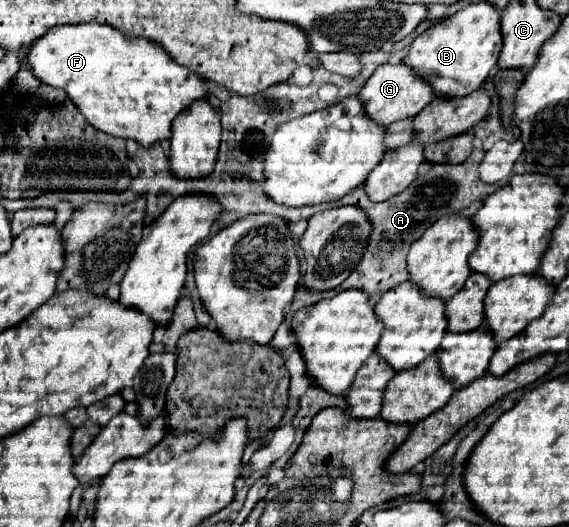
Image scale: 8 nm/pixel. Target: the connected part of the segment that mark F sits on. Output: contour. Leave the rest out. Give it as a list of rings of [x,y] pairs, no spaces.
[[[99,23],[51,27],[29,47],[25,63],[41,83],[55,89],[63,89],[73,101],[73,105],[79,109],[79,113],[83,113],[83,117],[95,129],[115,137],[135,139],[141,147],[149,147],[155,141],[169,139],[171,121],[175,119],[175,115],[187,105],[191,105],[195,99],[203,99],[207,95],[203,79],[171,61],[169,55],[157,43],[145,39],[127,41],[117,29]]]

